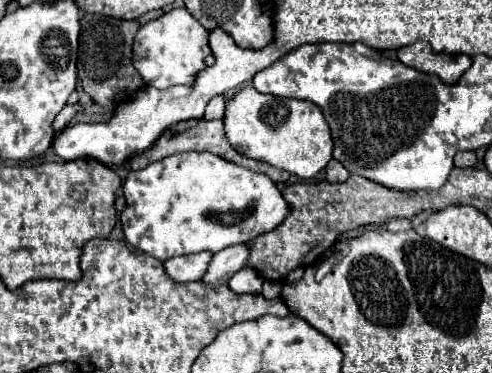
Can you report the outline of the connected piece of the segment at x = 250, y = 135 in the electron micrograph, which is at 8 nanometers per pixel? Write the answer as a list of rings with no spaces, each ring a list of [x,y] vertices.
[[[245,86],[227,100],[223,124],[229,144],[239,154],[287,170],[303,180],[317,176],[333,158],[333,140],[323,112],[307,100],[261,94],[253,86]]]

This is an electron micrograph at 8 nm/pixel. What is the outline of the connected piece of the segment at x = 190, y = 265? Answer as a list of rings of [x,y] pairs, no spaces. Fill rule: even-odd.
[[[189,254],[187,258],[171,258],[163,266],[173,282],[197,282],[207,272],[209,262],[211,254]]]

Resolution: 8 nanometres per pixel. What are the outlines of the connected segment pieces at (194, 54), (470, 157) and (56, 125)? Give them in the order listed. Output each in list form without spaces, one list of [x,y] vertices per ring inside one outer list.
[[[173,8],[161,18],[147,22],[139,28],[133,42],[133,66],[139,70],[147,86],[165,90],[177,84],[193,84],[197,72],[205,68],[205,56],[209,56],[207,30],[191,16],[187,8]]]
[[[463,150],[463,152],[455,154],[455,166],[459,166],[459,168],[475,166],[475,152],[471,152],[471,150]]]
[[[65,106],[65,108],[57,114],[57,118],[53,120],[53,130],[55,130],[55,132],[61,132],[61,130],[71,122],[71,118],[75,116],[77,110],[79,110],[79,106]]]

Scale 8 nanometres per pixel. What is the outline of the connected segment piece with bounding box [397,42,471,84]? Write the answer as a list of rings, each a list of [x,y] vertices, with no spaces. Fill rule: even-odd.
[[[415,42],[409,46],[403,46],[397,52],[399,60],[407,66],[413,66],[415,70],[423,74],[435,74],[445,84],[455,84],[463,76],[463,72],[471,66],[469,56],[451,56],[451,54],[435,54],[431,44],[427,42]]]

